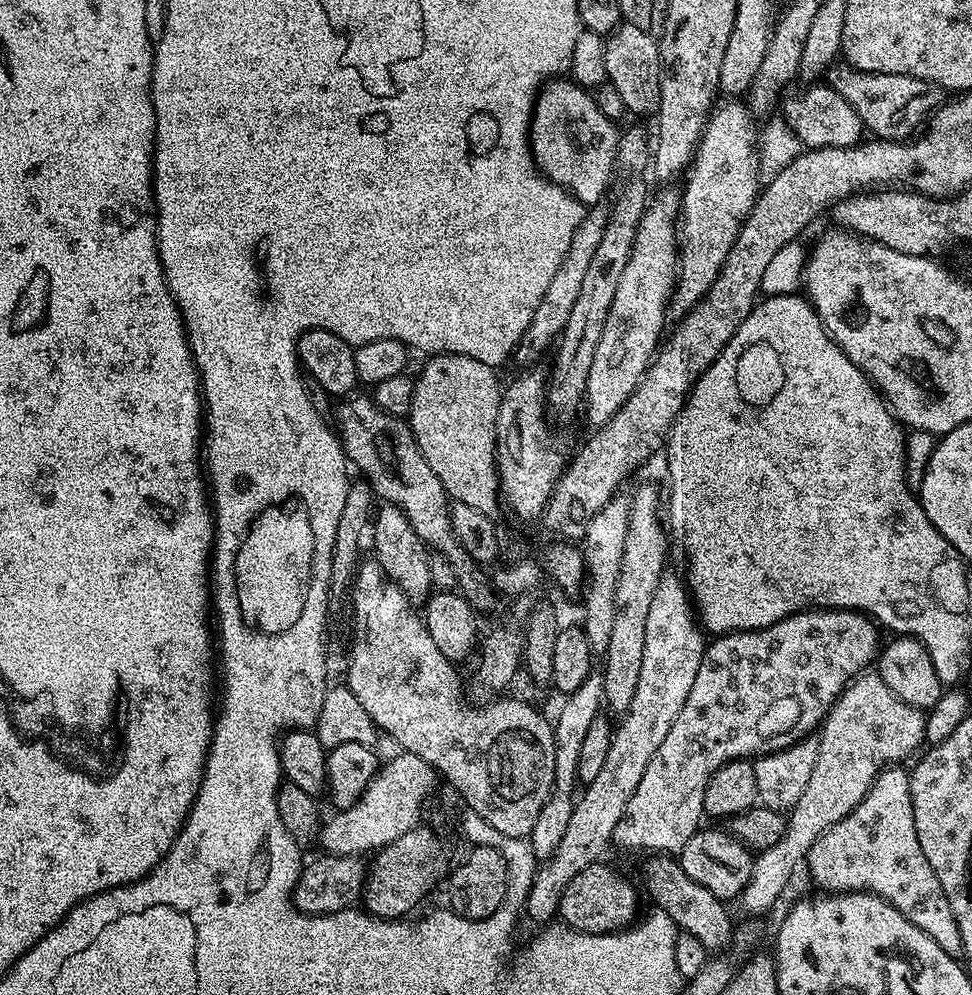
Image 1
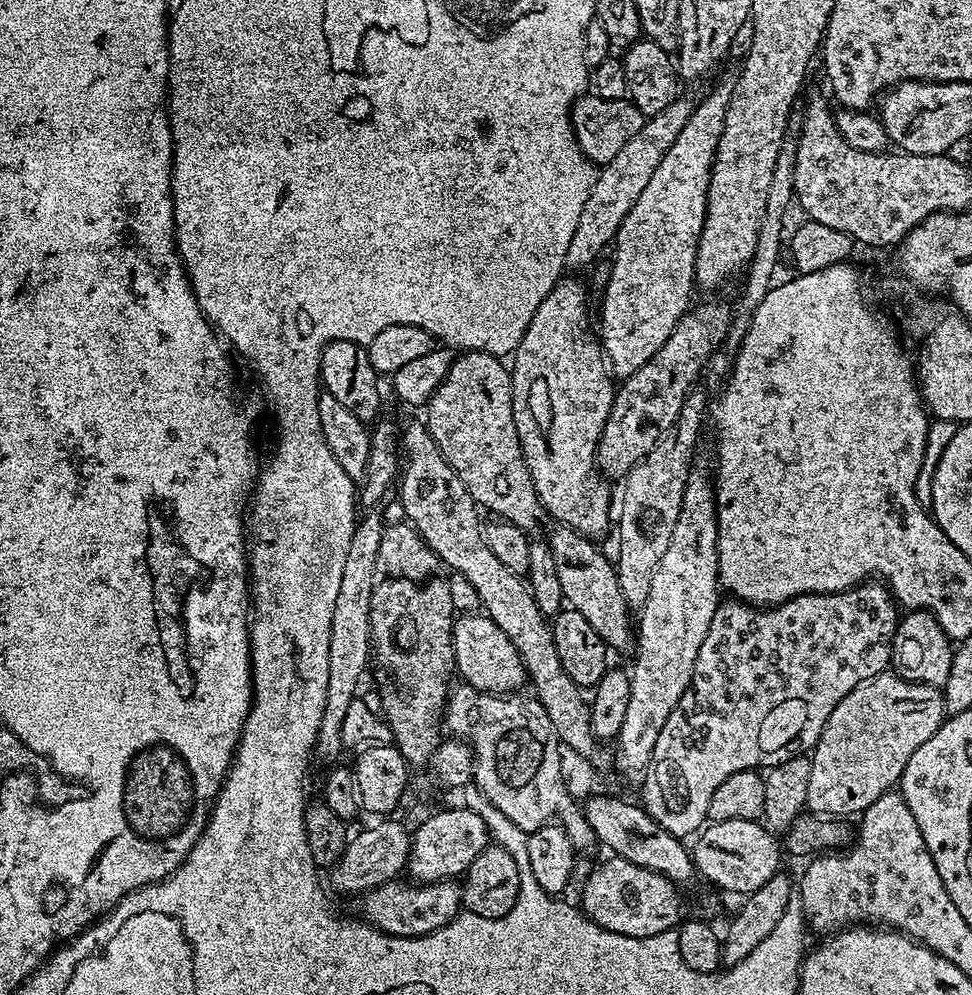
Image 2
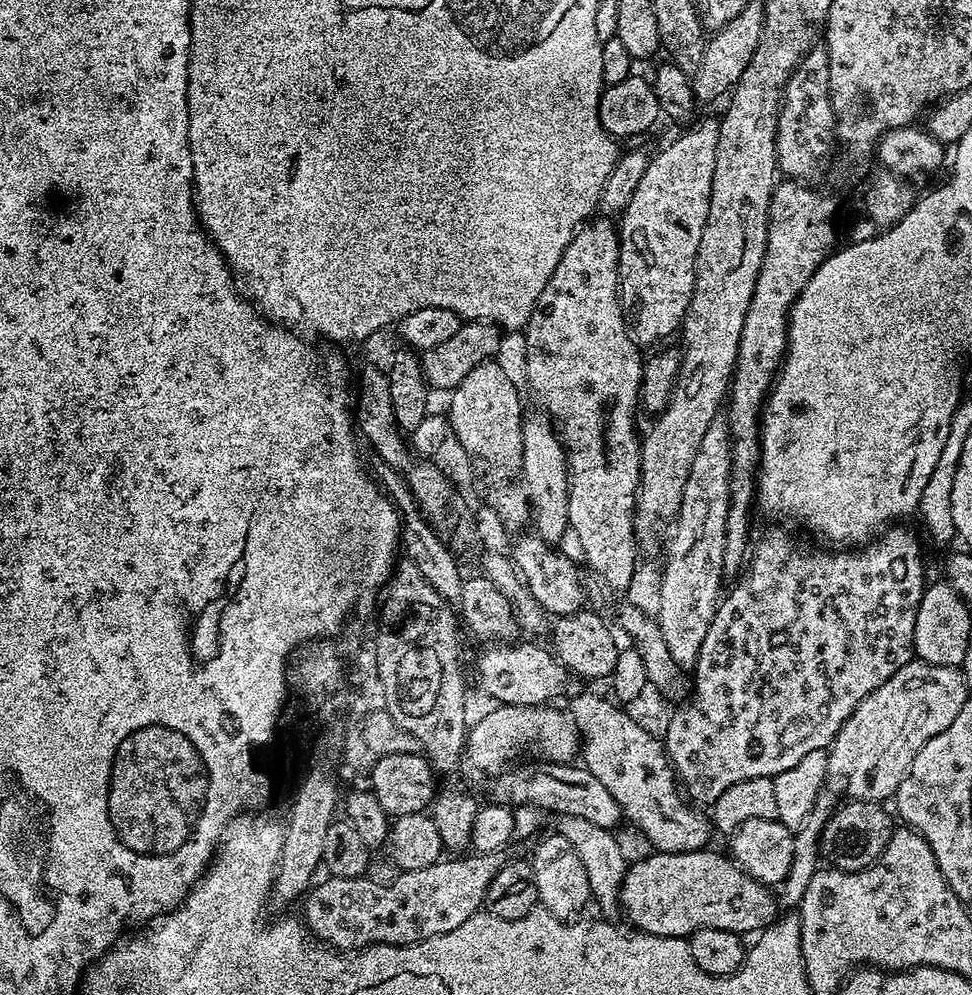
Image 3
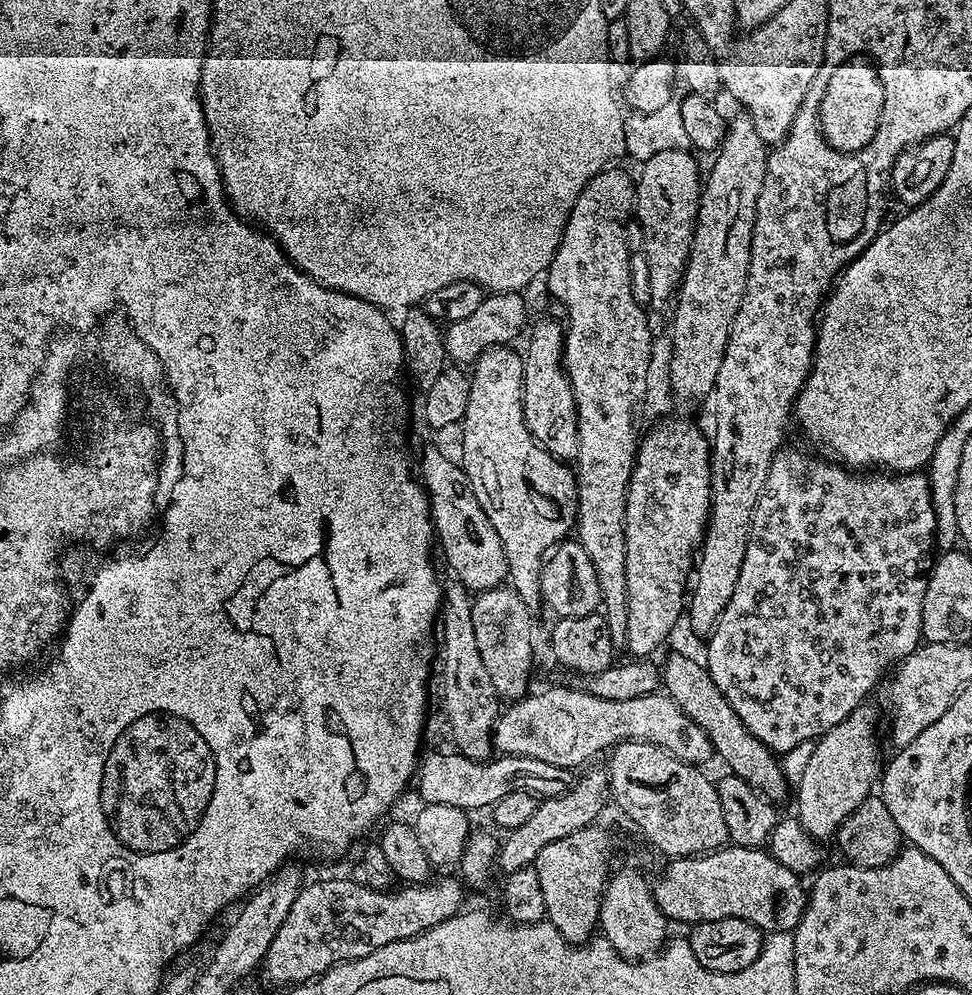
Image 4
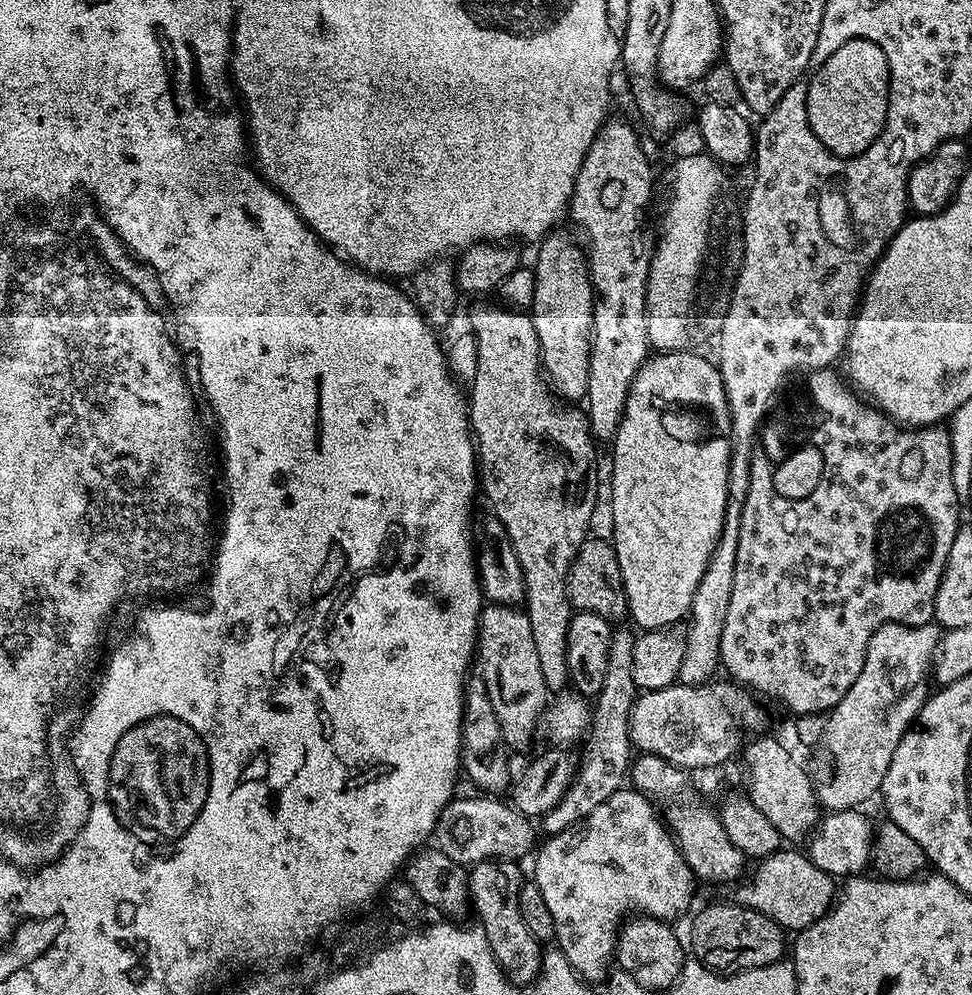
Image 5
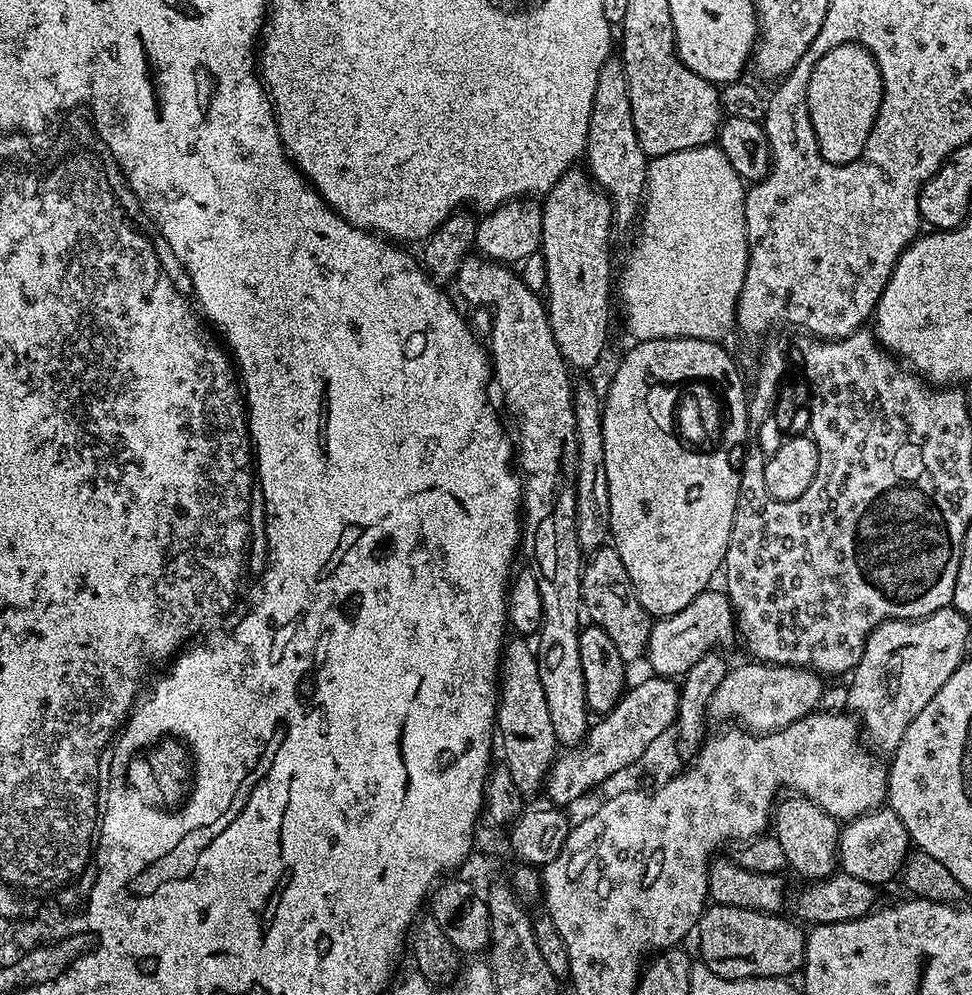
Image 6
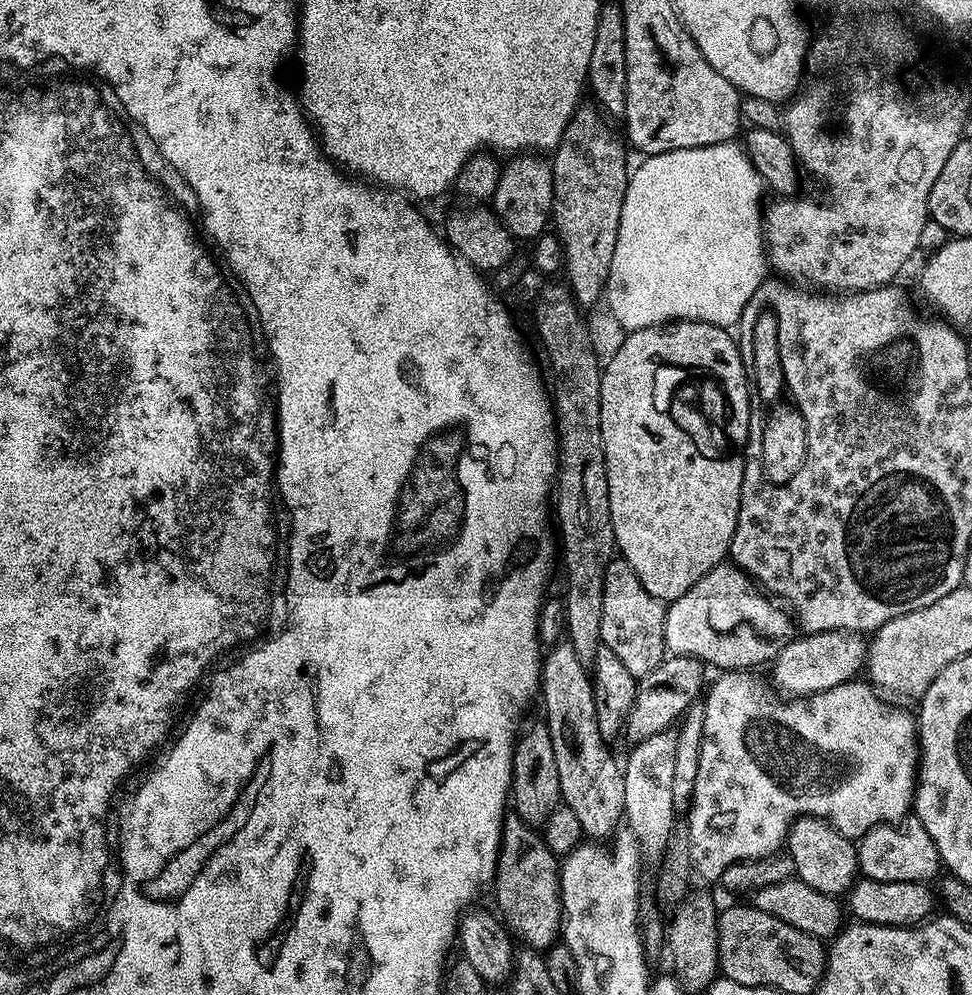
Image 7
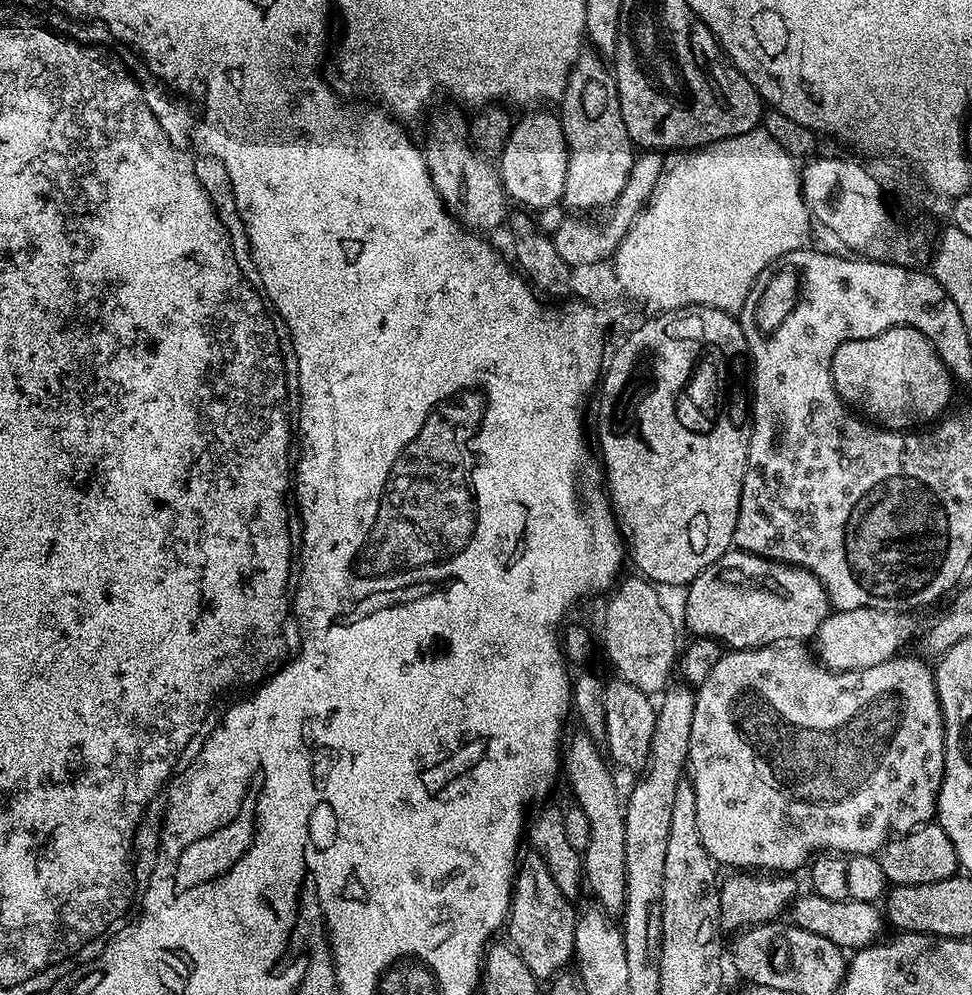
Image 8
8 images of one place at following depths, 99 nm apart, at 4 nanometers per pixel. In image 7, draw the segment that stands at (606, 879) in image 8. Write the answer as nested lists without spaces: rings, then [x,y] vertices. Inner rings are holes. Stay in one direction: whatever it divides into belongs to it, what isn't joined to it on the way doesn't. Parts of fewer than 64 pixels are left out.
[[[559,642],[547,649],[540,665],[539,695],[544,696],[543,723],[548,726],[548,733],[554,746],[554,763],[558,766],[558,786],[560,799],[574,810],[575,817],[581,822],[583,835],[588,838],[611,837],[621,827],[626,806],[626,782],[621,761],[612,757],[609,741],[602,738],[598,730],[598,714],[594,702],[594,690],[589,671],[582,666],[574,646],[569,642]]]

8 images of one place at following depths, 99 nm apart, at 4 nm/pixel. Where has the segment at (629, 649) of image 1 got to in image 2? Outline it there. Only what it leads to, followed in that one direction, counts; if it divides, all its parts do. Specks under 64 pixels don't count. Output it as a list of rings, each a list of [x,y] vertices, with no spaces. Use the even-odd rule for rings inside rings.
[[[699,390],[689,392],[676,420],[674,431],[663,436],[623,477],[624,501],[620,504],[620,553],[614,556],[618,586],[629,609],[643,608],[650,594],[650,582],[666,546],[670,546],[670,534],[674,534],[674,522],[678,522],[678,510],[682,506],[684,487],[693,467],[692,451],[700,434],[700,422],[706,414],[704,396]]]

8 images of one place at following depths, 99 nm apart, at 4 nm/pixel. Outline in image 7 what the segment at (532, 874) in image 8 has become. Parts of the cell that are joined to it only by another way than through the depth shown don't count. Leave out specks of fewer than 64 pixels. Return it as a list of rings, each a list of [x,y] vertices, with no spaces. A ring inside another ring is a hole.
[[[515,814],[504,817],[504,832],[500,835],[500,853],[496,859],[495,888],[495,907],[499,915],[519,939],[521,936],[525,940],[529,949],[547,950],[561,939],[558,856],[548,848],[543,835],[533,825]]]

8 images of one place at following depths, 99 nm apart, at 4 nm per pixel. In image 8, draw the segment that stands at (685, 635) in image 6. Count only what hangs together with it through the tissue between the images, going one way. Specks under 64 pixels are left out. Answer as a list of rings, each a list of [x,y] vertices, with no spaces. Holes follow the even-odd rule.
[[[739,550],[723,552],[692,579],[686,592],[684,620],[691,635],[719,640],[728,650],[811,641],[830,611],[826,590],[814,574]]]

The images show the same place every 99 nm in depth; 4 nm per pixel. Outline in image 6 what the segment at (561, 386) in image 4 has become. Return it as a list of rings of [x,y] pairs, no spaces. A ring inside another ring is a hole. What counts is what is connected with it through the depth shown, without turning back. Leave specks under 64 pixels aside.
[[[573,166],[554,182],[554,186],[543,197],[542,238],[540,250],[546,262],[546,307],[550,330],[554,330],[554,342],[573,369],[592,368],[600,360],[604,347],[608,344],[608,319],[612,316],[612,296],[614,300],[614,272],[612,276],[612,228],[614,217],[612,202],[596,186],[596,181],[583,167]]]

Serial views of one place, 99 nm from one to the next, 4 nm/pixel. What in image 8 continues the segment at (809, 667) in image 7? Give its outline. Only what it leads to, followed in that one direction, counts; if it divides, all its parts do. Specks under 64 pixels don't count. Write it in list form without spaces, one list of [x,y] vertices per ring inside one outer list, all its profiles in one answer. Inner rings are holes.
[[[873,608],[829,611],[814,637],[815,655],[824,667],[832,668],[835,672],[849,672],[862,670],[866,666],[878,666],[897,655],[903,649],[900,647],[911,638],[912,631],[916,628],[912,618],[907,612]]]

